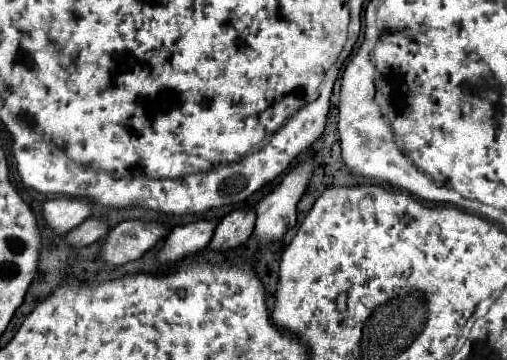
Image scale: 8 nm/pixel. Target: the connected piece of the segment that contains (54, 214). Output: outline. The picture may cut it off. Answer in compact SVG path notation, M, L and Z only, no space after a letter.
M57 197L43 203L43 219L49 229L57 235L65 235L67 231L81 225L89 215L89 203L85 199L69 199L69 197Z

